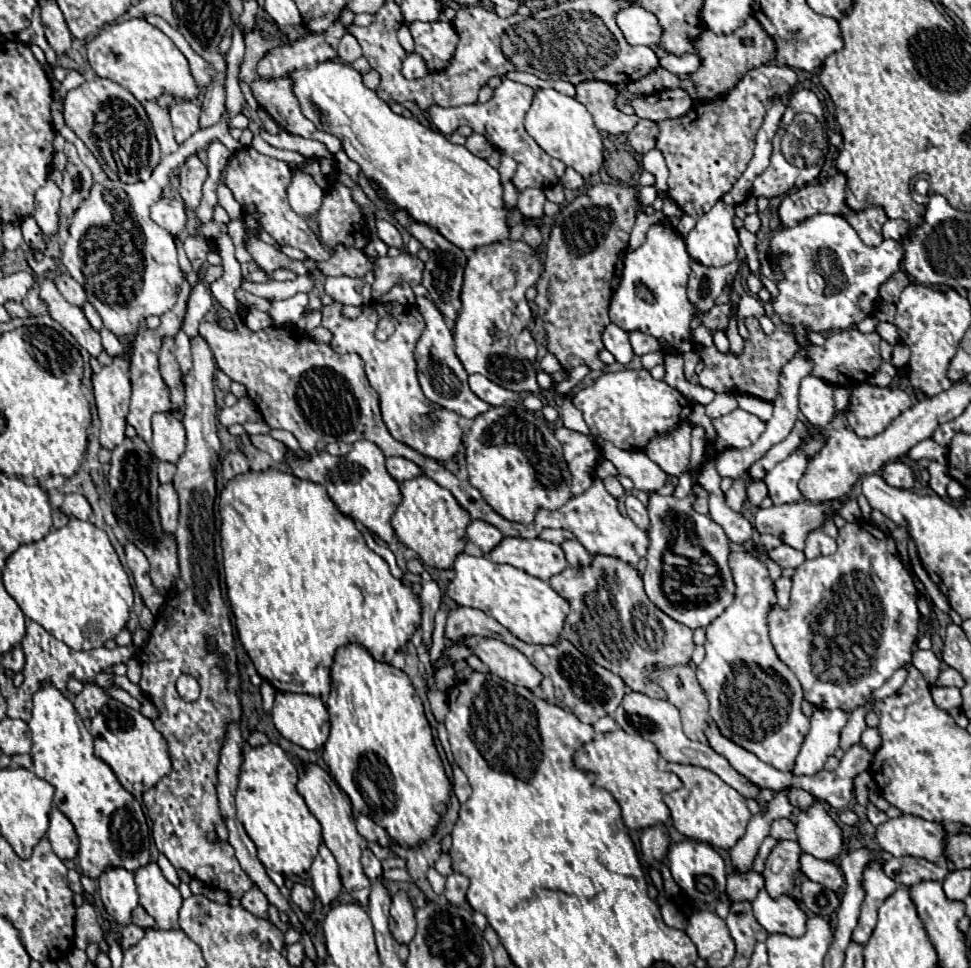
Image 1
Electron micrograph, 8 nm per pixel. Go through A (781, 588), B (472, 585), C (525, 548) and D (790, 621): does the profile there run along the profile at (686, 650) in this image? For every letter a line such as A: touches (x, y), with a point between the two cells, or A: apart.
A: apart
B: touches (565, 601)
C: touches (558, 573)
D: apart

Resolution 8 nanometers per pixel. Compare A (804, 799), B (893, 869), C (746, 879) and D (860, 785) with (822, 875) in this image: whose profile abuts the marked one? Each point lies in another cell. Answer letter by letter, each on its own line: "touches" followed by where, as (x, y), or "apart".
A: apart
B: apart
C: apart
D: apart

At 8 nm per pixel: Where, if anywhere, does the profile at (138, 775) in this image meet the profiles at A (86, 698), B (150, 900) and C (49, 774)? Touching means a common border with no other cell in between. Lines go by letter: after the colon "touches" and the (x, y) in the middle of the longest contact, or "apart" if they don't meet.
A: touches (101, 709)
B: apart
C: touches (111, 769)

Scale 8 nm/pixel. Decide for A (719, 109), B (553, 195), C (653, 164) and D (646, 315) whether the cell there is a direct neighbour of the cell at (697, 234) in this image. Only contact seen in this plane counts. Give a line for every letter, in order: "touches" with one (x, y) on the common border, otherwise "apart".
A: touches (710, 209)
B: apart
C: apart
D: touches (687, 251)

